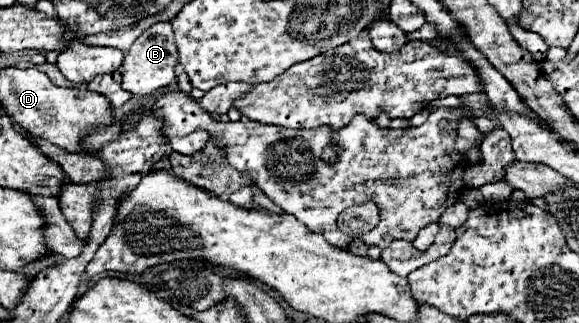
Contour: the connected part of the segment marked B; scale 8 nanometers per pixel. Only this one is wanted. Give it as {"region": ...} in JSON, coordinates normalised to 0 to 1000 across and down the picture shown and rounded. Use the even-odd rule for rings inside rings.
{"region":[[[290,68],[266,74],[256,87],[221,155],[207,223],[211,223],[211,272],[231,297],[259,297],[276,272],[287,272],[304,241],[304,198],[307,198],[307,149],[301,130],[301,99]]]}

